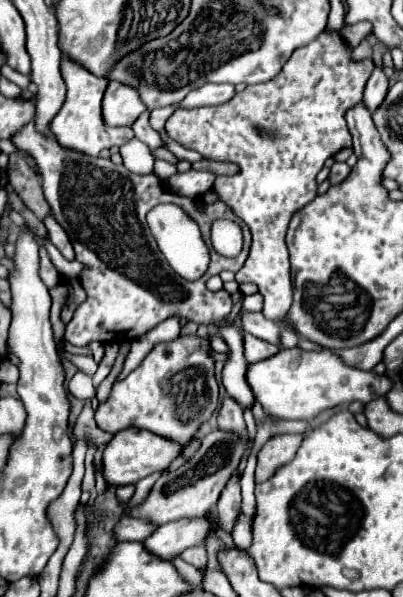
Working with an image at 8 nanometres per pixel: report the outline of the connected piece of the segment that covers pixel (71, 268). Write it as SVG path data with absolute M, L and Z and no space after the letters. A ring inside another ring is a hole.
M38 239L38 244L40 246L44 245L46 247L51 259L52 263L60 273L70 278L76 279L79 277L83 269L83 265L78 261L68 261L64 258L64 256L52 245L52 243L48 241L44 241L43 239Z

